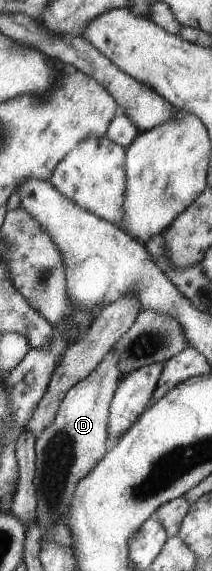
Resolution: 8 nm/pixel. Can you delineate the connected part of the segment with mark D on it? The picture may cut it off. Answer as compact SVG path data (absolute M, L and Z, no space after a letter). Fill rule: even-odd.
M113 348L88 377L70 388L52 425L35 441L35 516L42 538L46 538L55 525L64 524L77 483L97 466L108 451L106 439L109 407L122 376L119 357Z

